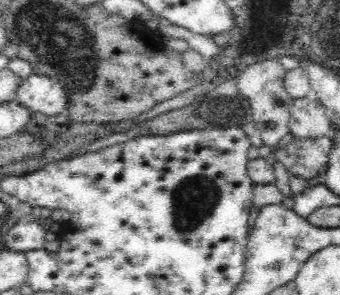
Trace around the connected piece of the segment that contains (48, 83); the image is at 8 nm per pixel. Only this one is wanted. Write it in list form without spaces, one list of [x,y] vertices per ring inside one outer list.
[[[33,73],[23,79],[16,90],[16,100],[31,113],[58,115],[66,111],[68,105],[65,88],[56,79],[47,75]]]

